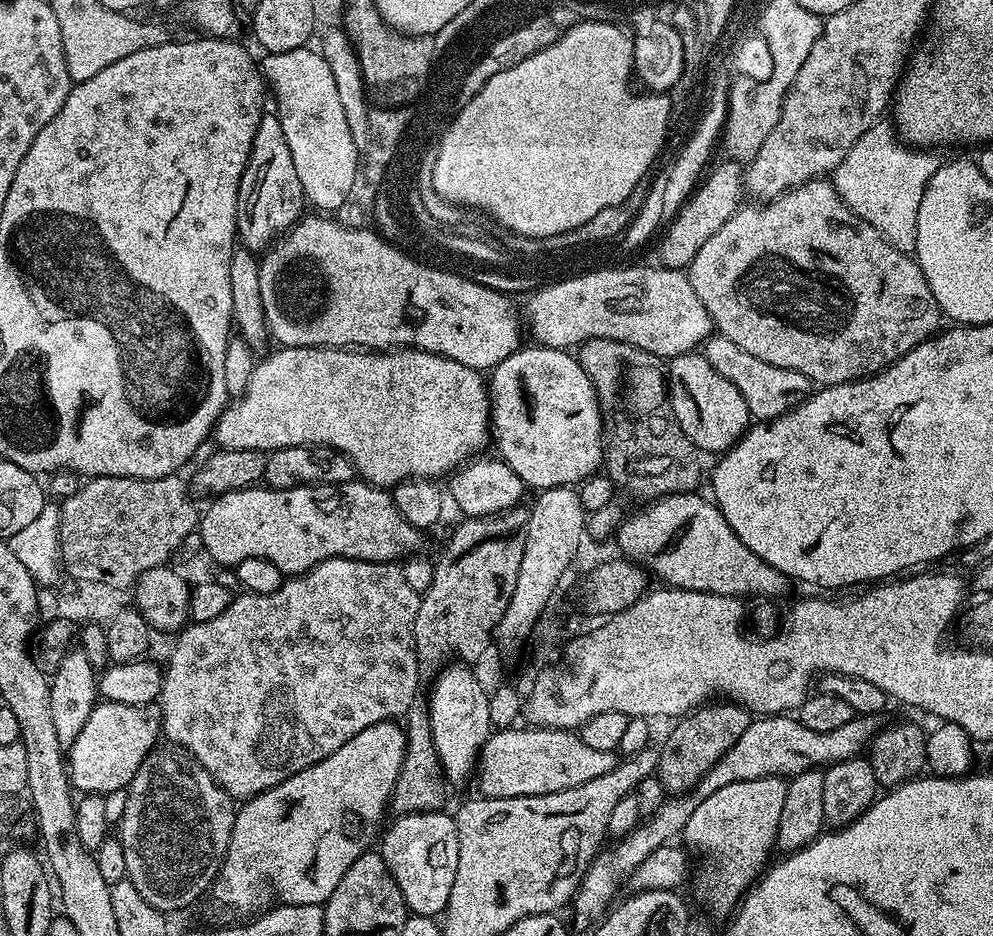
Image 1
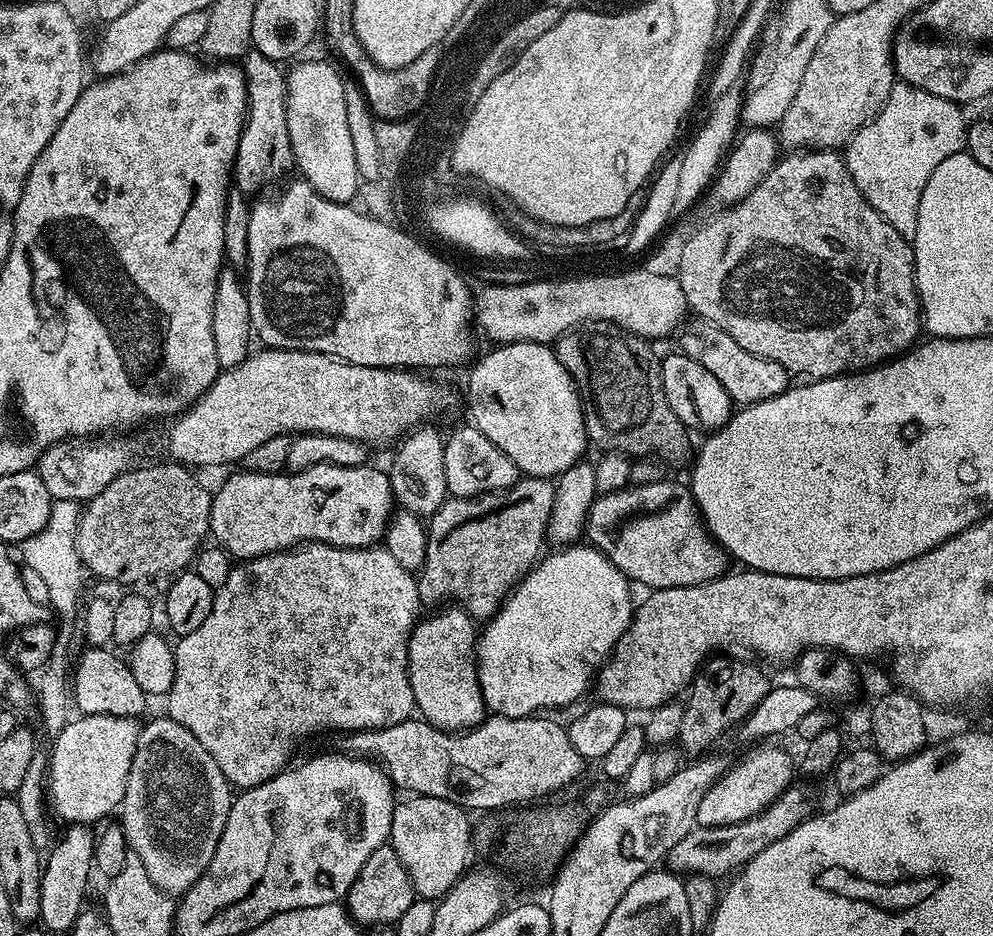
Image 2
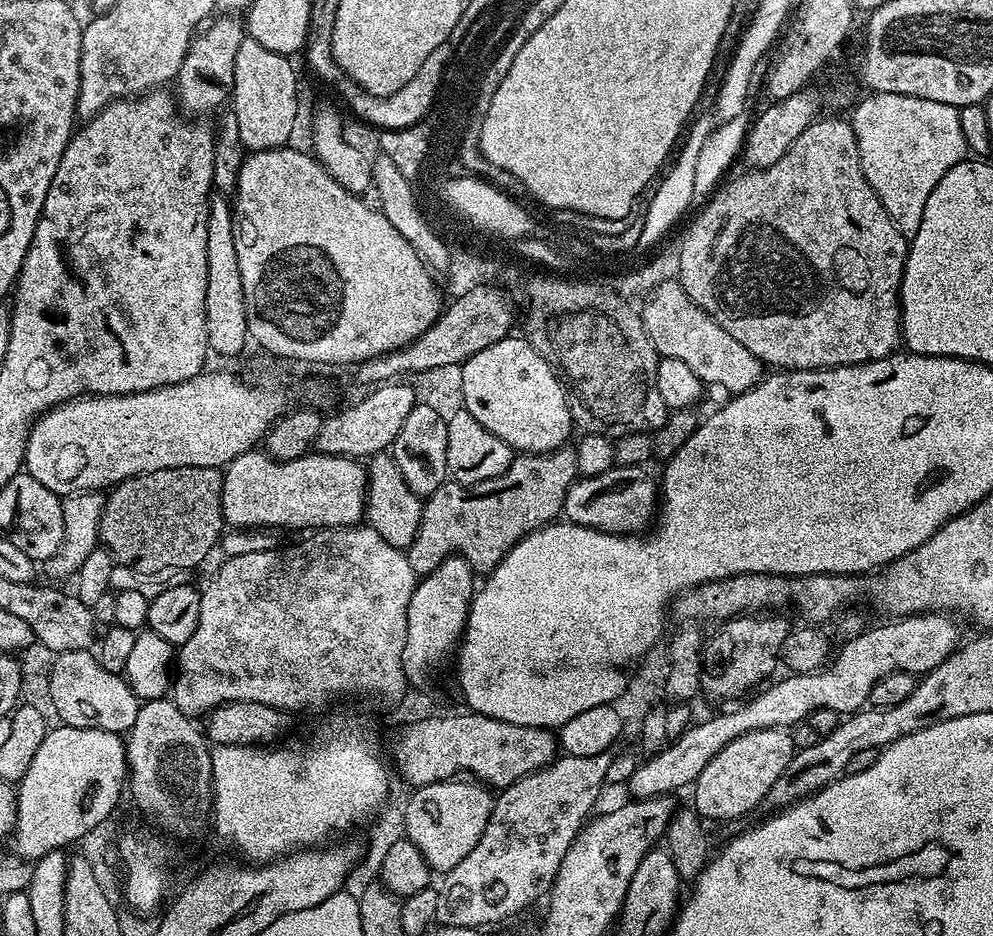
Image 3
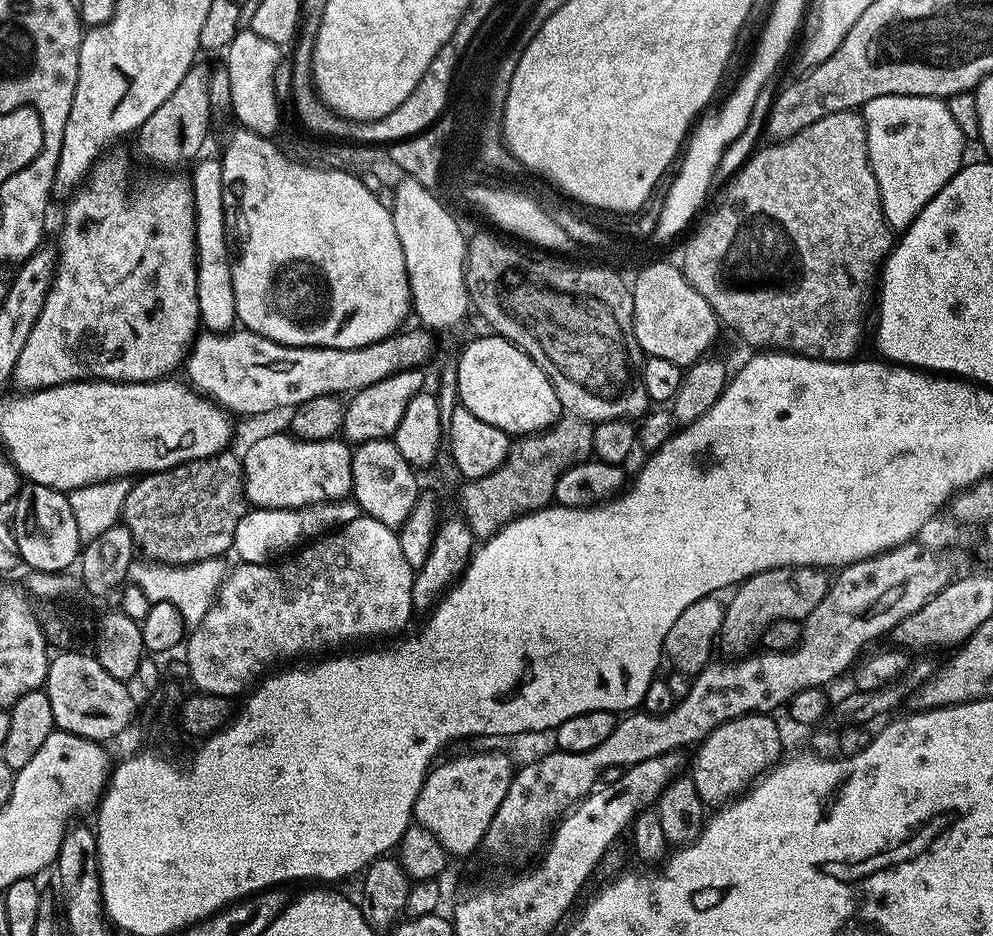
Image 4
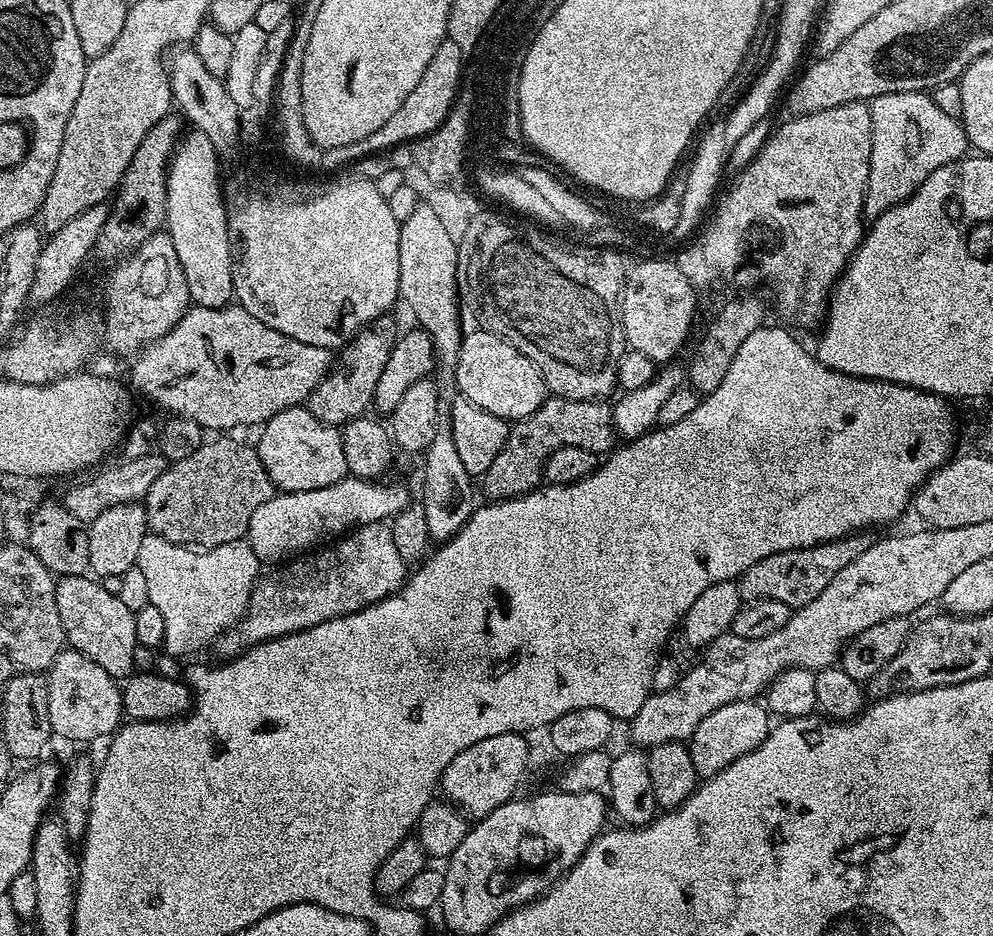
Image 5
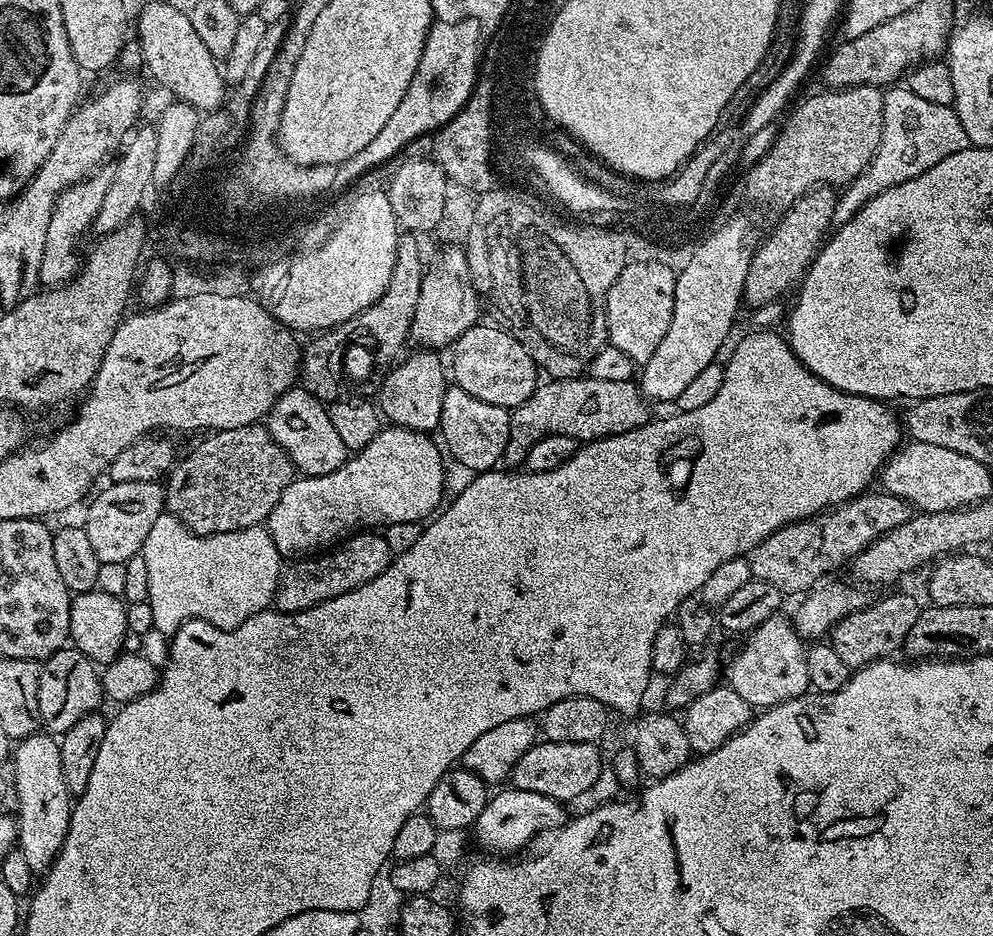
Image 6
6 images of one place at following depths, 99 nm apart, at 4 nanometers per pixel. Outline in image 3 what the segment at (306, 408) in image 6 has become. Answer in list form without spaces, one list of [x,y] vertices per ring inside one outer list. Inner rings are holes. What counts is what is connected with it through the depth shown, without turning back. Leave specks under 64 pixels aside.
[[[253,450],[246,454],[238,454],[223,469],[224,486],[222,488],[222,510],[224,511],[225,521],[236,530],[277,530],[276,528],[308,528],[304,530],[319,530],[322,528],[350,528],[359,525],[365,519],[364,502],[368,494],[368,469],[359,460],[352,460],[349,456],[331,456],[322,454],[315,450],[306,456],[294,458],[294,462],[278,462],[268,457],[263,450]]]

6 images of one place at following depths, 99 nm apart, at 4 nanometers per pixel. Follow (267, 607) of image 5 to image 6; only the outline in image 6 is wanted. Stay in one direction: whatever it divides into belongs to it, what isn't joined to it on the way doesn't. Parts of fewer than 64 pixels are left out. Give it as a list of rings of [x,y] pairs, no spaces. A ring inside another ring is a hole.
[[[360,530],[337,543],[331,550],[311,558],[300,558],[280,573],[280,585],[276,588],[274,608],[278,612],[301,612],[323,600],[334,598],[370,582],[386,570],[394,554],[386,546],[383,535],[376,530]]]

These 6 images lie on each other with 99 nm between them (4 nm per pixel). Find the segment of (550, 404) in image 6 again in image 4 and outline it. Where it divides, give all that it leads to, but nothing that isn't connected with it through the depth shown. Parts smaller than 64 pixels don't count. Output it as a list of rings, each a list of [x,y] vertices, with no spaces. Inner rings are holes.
[[[567,414],[561,415],[556,423],[543,428],[541,432],[513,439],[498,470],[494,470],[489,476],[461,483],[459,515],[470,526],[473,537],[493,536],[502,526],[527,512],[537,512],[539,508],[549,507],[553,503],[556,479],[571,464],[581,464],[593,459],[593,446],[593,425]]]

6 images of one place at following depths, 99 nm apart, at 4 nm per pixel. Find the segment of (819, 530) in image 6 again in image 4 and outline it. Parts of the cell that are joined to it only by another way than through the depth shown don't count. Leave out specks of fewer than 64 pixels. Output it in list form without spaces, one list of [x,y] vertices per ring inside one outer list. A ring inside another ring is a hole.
[[[810,566],[775,568],[754,574],[749,580],[742,581],[731,593],[732,601],[727,601],[718,637],[719,647],[724,647],[728,651],[725,653],[732,658],[751,653],[761,643],[761,636],[772,624],[779,620],[803,622],[814,610],[814,606],[826,598],[829,583],[830,576],[825,569]]]

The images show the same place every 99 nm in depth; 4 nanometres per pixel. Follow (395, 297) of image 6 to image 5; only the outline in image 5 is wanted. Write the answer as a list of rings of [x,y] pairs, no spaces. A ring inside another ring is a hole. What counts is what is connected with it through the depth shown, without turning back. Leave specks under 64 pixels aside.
[[[372,330],[361,331],[344,345],[328,375],[308,395],[306,407],[310,414],[314,414],[314,418],[318,418],[318,422],[343,426],[365,415],[373,407],[378,378],[382,378],[382,366],[386,366],[390,358],[394,336],[388,332],[368,331]]]

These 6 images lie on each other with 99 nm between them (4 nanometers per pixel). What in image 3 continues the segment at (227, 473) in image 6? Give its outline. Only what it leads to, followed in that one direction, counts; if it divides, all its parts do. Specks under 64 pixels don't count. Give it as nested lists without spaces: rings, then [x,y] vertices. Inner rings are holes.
[[[178,466],[121,480],[107,493],[99,543],[107,549],[119,567],[134,570],[144,578],[155,572],[168,572],[171,568],[196,568],[211,554],[212,548],[214,552],[226,531],[222,510],[223,486],[223,471],[206,466]]]

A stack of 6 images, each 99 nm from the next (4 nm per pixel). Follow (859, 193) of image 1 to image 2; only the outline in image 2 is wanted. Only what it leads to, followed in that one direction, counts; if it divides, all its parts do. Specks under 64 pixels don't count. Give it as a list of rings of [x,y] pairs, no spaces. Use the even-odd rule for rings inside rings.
[[[896,82],[890,90],[876,117],[866,126],[862,126],[854,138],[848,141],[843,153],[846,166],[850,170],[850,178],[854,178],[854,186],[910,242],[916,239],[918,230],[918,202],[922,202],[922,190],[926,190],[926,182],[930,182],[930,174],[942,163],[942,158],[950,158],[950,154],[965,151],[968,142],[969,121],[964,120],[965,109],[954,100],[938,98],[921,88],[915,88],[903,82]]]

